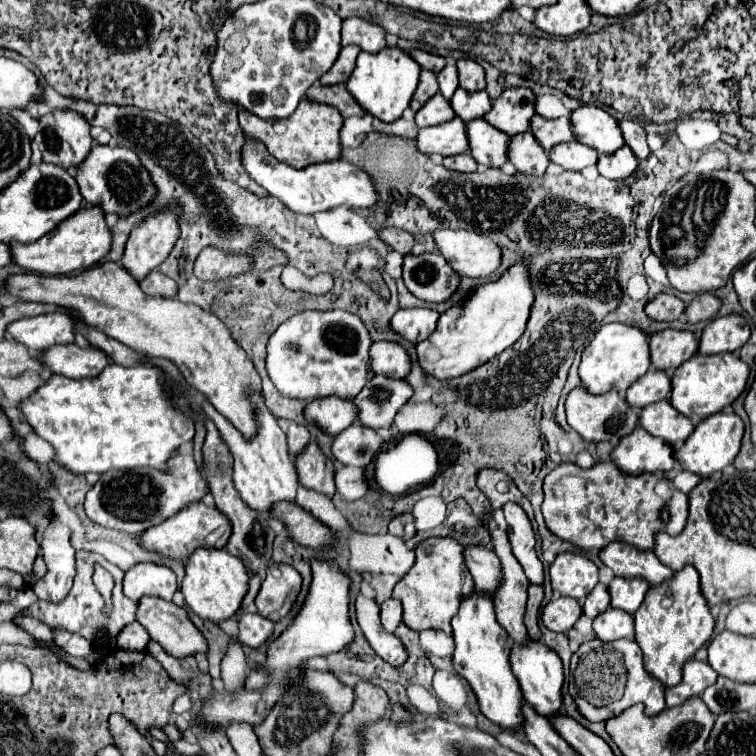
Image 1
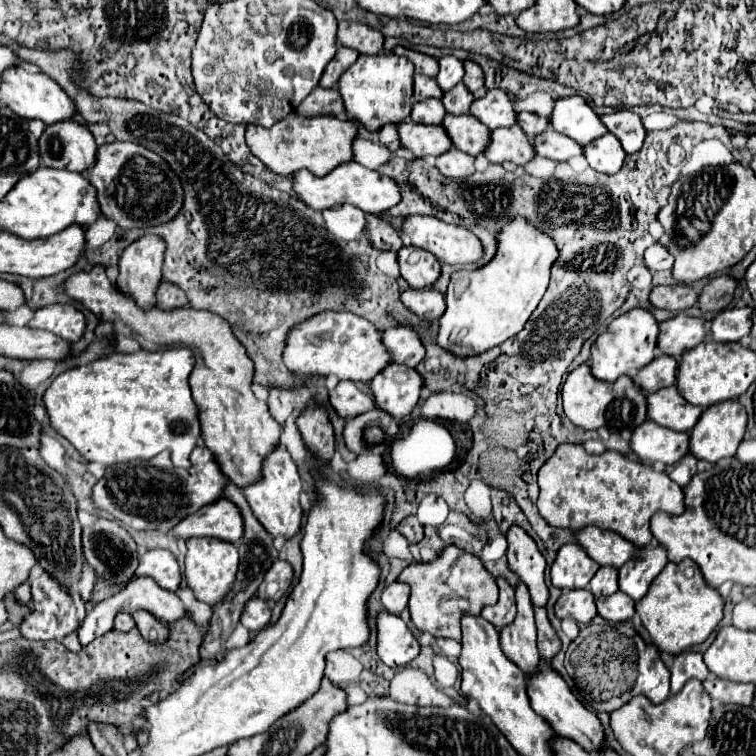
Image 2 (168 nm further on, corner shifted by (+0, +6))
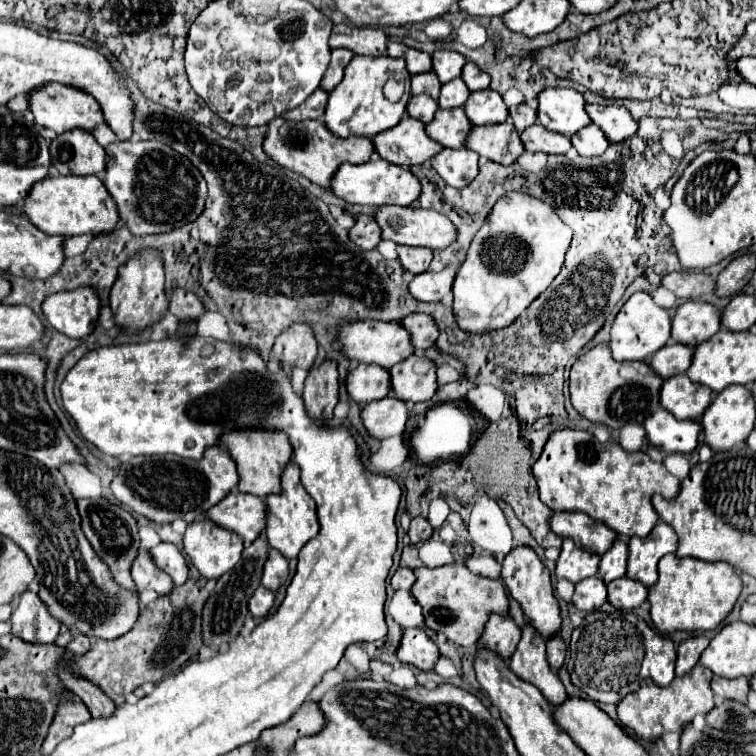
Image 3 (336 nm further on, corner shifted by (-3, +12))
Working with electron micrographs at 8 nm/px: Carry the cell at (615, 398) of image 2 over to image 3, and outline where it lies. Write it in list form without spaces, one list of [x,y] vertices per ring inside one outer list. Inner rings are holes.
[[[598,344],[582,354],[570,370],[570,396],[574,408],[590,422],[616,430],[626,424],[642,424],[660,408],[660,384],[660,376],[656,376],[646,362],[616,362],[608,344]]]

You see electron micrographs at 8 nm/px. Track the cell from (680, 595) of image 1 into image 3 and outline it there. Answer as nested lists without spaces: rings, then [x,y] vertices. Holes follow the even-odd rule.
[[[668,554],[660,560],[658,574],[658,582],[648,588],[648,600],[652,604],[652,622],[662,634],[672,634],[674,630],[714,630],[730,614],[742,590],[742,580],[728,562],[704,562]]]

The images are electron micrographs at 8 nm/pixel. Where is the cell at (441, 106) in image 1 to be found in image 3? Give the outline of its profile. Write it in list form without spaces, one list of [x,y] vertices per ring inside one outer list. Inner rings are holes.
[[[426,94],[410,96],[408,108],[406,108],[406,112],[408,112],[412,118],[422,120],[424,124],[428,124],[428,122],[434,118],[436,110],[438,110],[438,104],[436,104],[430,96],[426,96]]]

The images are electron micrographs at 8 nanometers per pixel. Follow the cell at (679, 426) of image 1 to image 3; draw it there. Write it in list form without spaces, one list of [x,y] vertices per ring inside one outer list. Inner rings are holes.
[[[686,374],[664,380],[660,390],[660,404],[678,420],[698,420],[710,406],[710,400],[712,392],[700,388],[700,384],[692,384]]]

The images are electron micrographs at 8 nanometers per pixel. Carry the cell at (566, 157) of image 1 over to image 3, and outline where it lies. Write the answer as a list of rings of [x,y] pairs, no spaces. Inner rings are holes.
[[[532,124],[530,128],[526,128],[520,134],[520,140],[522,140],[526,152],[566,154],[572,148],[570,138],[566,138],[566,136],[562,136],[558,132],[550,132],[546,128],[542,128],[540,124]]]

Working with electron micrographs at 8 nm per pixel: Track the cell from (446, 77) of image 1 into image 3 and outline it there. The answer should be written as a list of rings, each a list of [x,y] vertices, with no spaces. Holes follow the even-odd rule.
[[[436,50],[432,54],[432,70],[436,72],[442,84],[458,78],[462,74],[464,64],[466,64],[466,58],[454,50]]]

